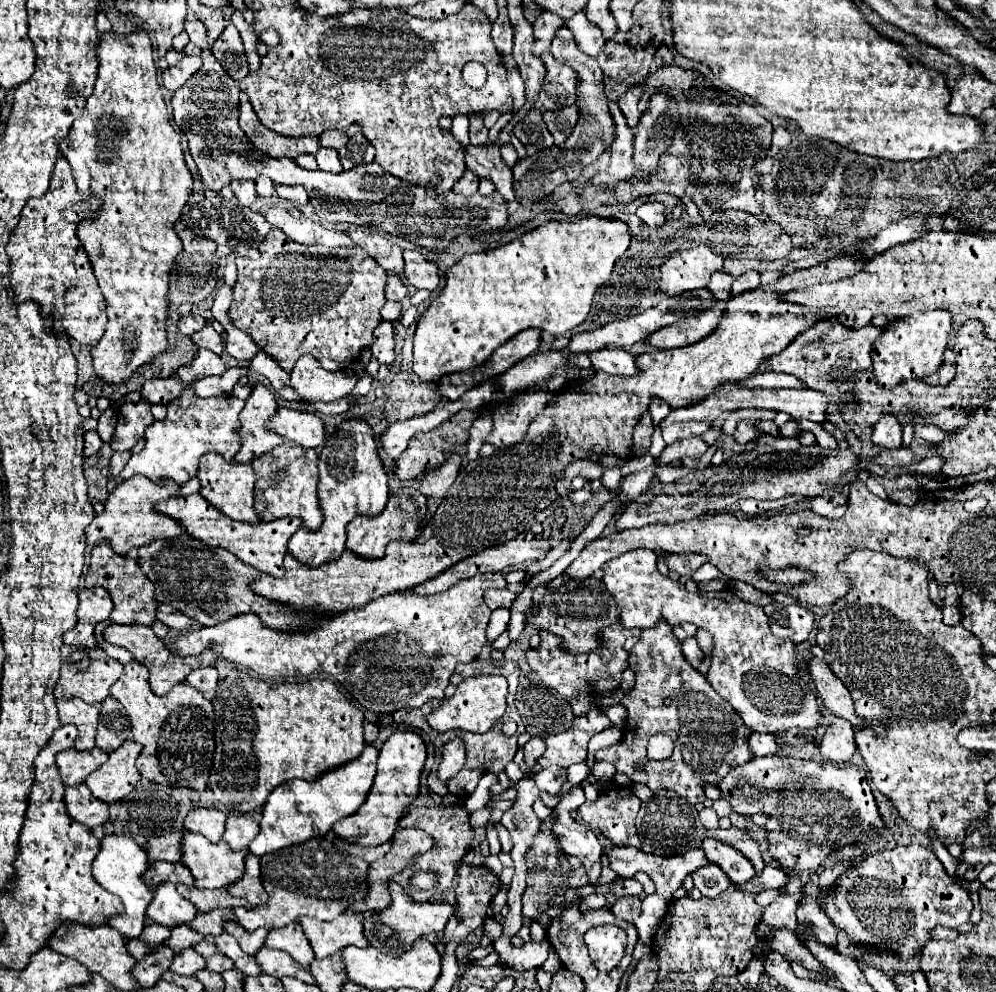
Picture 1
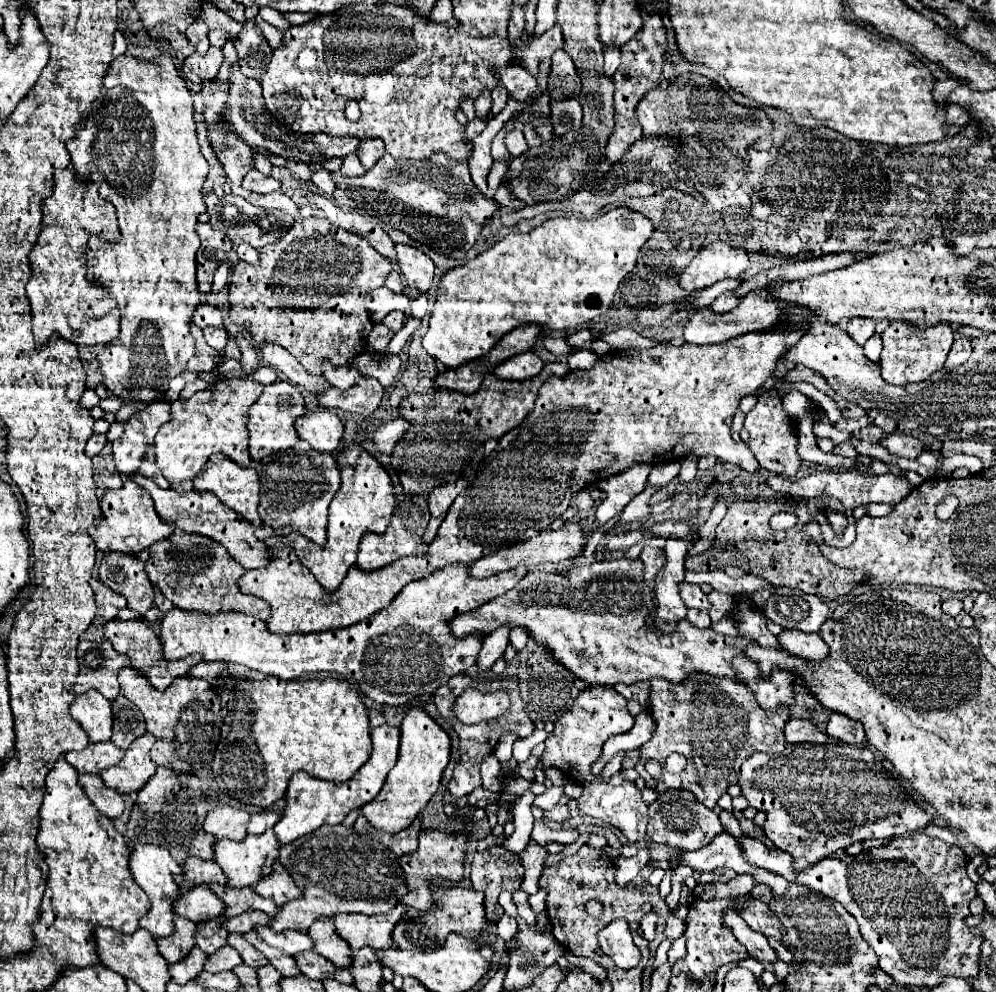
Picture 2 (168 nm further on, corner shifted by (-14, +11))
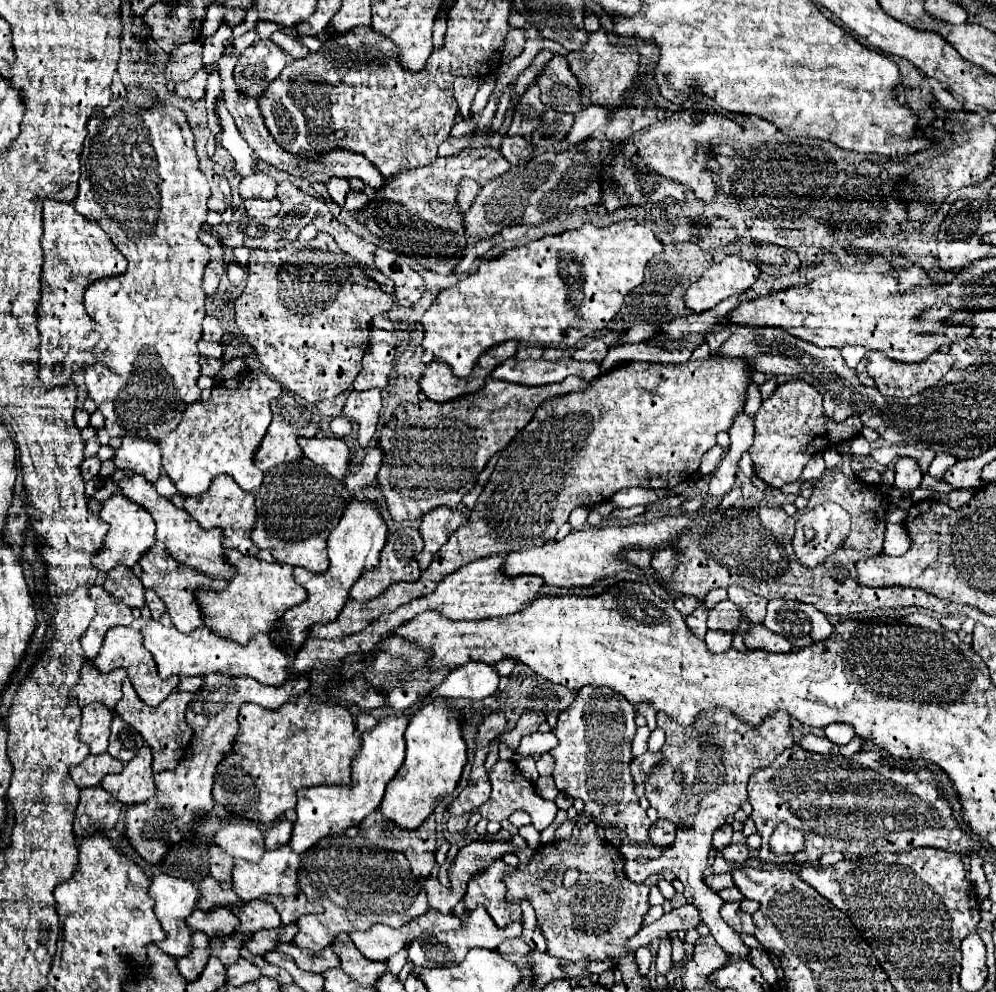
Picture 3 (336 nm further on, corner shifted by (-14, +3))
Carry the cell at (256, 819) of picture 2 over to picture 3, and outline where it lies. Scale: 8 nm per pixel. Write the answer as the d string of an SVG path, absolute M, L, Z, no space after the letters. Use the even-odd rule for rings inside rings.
M280 820L280 822L274 822L270 828L264 830L266 834L266 848L268 850L278 850L280 846L288 844L290 842L290 836L292 836L292 822L288 820Z

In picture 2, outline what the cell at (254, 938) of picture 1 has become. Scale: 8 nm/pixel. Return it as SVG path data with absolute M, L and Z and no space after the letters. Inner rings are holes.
M256 926L254 928L258 932L258 936L270 944L272 948L278 948L290 956L304 952L304 950L312 950L312 940L308 936L308 932L298 932L298 930L282 930L282 932L274 932L268 926Z

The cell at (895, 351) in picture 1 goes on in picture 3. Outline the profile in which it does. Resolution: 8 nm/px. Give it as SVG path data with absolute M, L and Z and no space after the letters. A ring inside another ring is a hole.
M872 352L866 358L866 374L874 378L878 392L894 398L920 394L928 384L938 382L954 364L954 358L944 352L934 352L922 364L894 364L882 352Z

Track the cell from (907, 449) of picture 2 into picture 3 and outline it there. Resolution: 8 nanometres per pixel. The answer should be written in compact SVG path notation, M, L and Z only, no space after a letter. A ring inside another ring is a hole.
M898 458L898 462L894 464L896 468L896 482L894 482L894 488L900 490L900 492L914 492L920 482L922 482L922 470L918 466L916 460L912 458Z

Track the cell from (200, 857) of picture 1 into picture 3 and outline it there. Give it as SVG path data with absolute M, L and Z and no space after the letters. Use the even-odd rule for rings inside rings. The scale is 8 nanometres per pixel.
M282 846L278 850L268 850L258 864L248 862L248 860L238 860L234 866L234 872L232 872L234 892L244 902L250 902L250 900L256 900L256 898L262 898L268 894L280 894L280 896L298 894L300 892L298 864L300 864L300 856L294 854L292 850L288 850L288 846Z

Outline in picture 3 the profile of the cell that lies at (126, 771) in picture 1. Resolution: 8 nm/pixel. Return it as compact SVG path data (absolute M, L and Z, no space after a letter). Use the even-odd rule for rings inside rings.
M148 746L140 748L134 760L124 764L120 774L110 774L102 780L102 788L122 804L138 804L154 796L152 780L152 752Z

